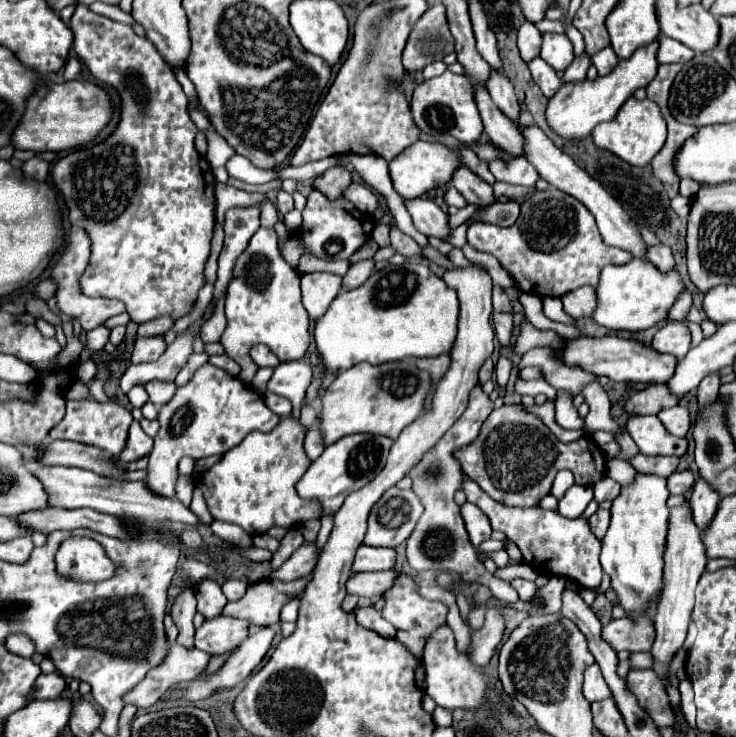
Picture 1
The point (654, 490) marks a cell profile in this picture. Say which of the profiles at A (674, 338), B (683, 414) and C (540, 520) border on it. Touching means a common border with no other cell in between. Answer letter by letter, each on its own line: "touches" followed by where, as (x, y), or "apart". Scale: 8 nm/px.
A: apart
B: apart
C: touches (599, 559)

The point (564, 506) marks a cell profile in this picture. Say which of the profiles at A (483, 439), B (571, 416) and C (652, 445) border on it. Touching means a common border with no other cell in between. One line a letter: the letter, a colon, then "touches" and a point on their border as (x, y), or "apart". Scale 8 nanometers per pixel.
A: touches (583, 484)
B: apart
C: apart

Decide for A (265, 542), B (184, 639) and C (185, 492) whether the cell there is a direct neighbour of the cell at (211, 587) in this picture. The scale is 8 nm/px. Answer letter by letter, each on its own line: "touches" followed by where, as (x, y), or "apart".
A: apart
B: touches (196, 598)
C: apart

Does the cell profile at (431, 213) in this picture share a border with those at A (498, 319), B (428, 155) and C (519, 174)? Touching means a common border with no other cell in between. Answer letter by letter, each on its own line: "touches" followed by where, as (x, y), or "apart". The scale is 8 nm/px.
A: apart
B: touches (412, 198)
C: apart

